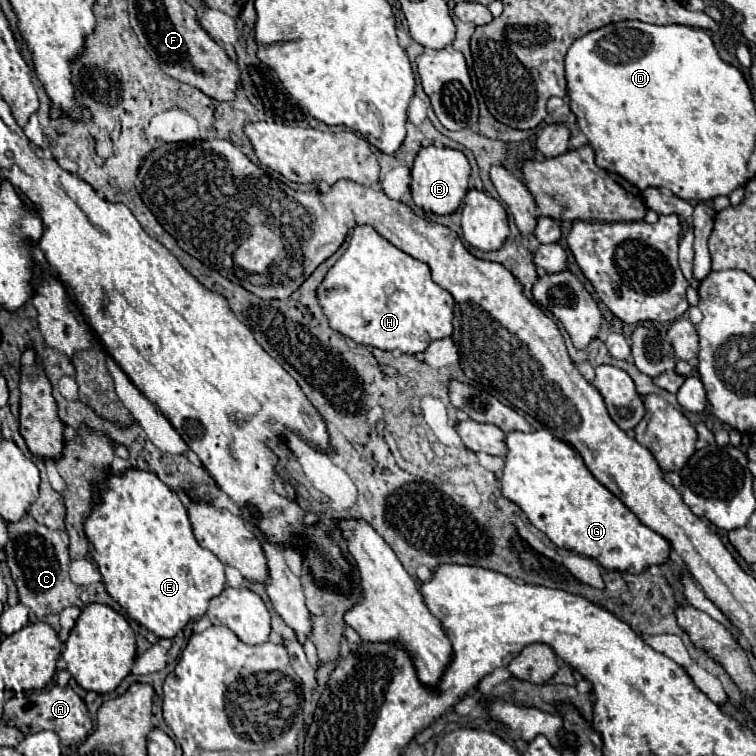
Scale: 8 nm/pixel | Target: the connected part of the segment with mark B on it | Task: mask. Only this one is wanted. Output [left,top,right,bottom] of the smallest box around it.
[410,146,470,216]

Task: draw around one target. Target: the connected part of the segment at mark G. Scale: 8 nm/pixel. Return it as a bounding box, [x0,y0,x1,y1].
[498,428,670,574]

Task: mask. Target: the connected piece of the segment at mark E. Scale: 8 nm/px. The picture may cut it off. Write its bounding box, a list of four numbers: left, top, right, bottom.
[84,468,226,640]

